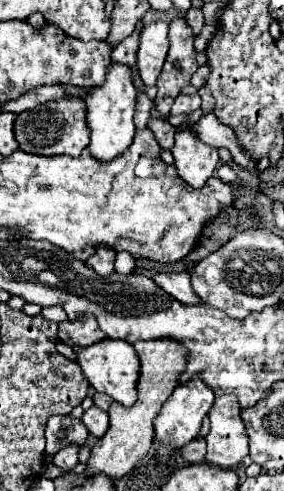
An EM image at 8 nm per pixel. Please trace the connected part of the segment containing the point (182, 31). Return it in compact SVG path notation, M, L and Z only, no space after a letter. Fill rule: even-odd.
M183 16L169 20L169 40L171 48L165 60L165 66L157 78L157 98L155 110L161 116L167 116L173 100L179 96L179 90L189 84L191 76L197 70L195 50L193 50L193 30L189 28Z

